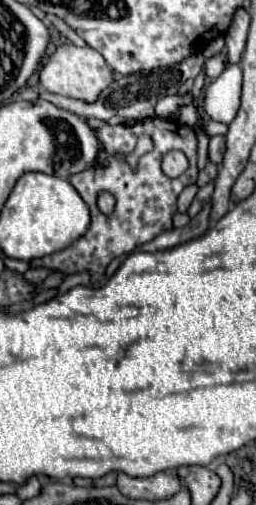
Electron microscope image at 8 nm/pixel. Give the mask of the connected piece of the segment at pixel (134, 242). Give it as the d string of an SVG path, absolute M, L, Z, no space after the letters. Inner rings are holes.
M145 118L131 124L119 124L119 126L103 126L95 130L101 150L97 156L95 166L89 166L87 170L73 174L69 182L75 186L79 196L87 202L91 210L91 226L85 236L81 236L77 242L73 242L69 248L55 252L51 256L31 260L31 268L49 268L53 272L61 272L65 276L77 274L77 272L89 272L93 286L101 286L105 282L105 268L107 264L121 254L129 254L137 246L153 240L165 230L171 230L173 216L177 212L177 196L179 192L193 184L197 178L197 134L193 128L179 124L171 118ZM139 136L149 136L153 140L153 150L143 154L137 162L137 170L133 170L129 164L119 162L115 158L115 152L131 154L135 148L135 142ZM181 150L189 158L189 168L179 178L169 178L161 170L161 160L167 152ZM101 192L109 192L115 196L115 210L113 214L105 216L97 208L97 196Z

